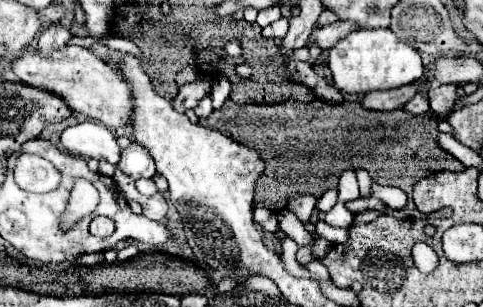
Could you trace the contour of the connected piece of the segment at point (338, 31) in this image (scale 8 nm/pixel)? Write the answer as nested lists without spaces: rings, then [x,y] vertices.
[[[336,21],[336,23],[332,23],[332,25],[326,25],[326,27],[322,27],[322,29],[312,31],[310,43],[312,43],[312,41],[318,41],[318,45],[320,45],[322,49],[330,49],[330,47],[334,47],[342,37],[346,37],[346,35],[352,33],[352,31],[356,31],[358,27],[360,27],[360,25],[354,23],[354,21]]]

